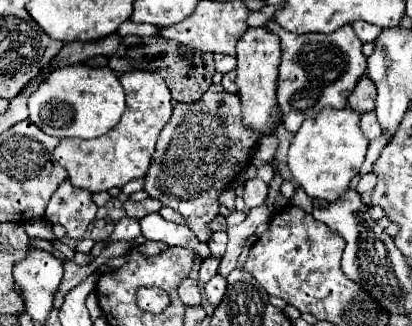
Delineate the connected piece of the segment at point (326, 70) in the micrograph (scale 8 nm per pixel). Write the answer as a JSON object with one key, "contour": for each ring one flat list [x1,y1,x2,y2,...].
{"contour":[[272,17,266,29,280,37,282,63,278,69,278,105,282,111,282,123,290,133,296,133,302,121,316,117,324,107,344,109,348,95,354,91,358,79,366,71,366,57,362,53,362,41,356,37,352,25,342,25,332,35,306,33,298,35,282,29]]}

